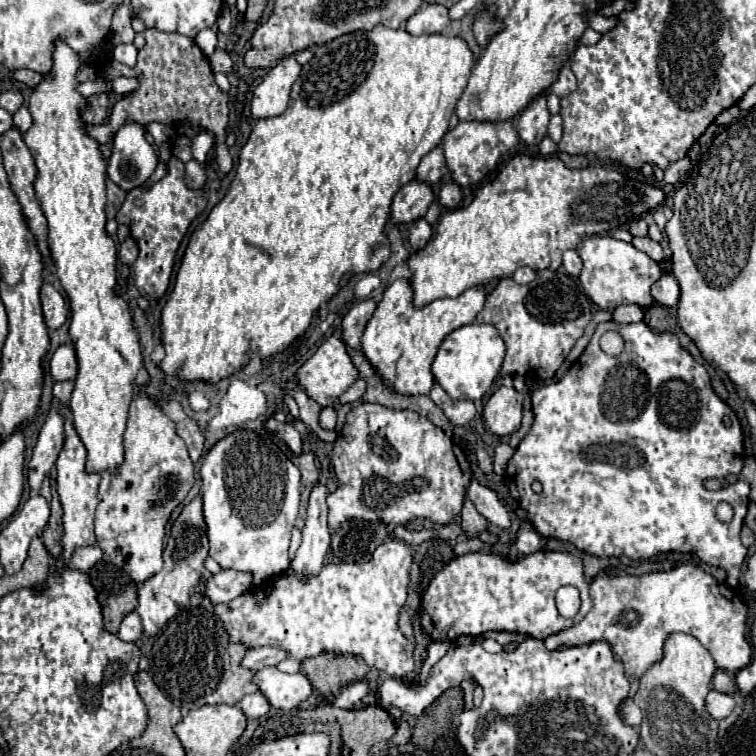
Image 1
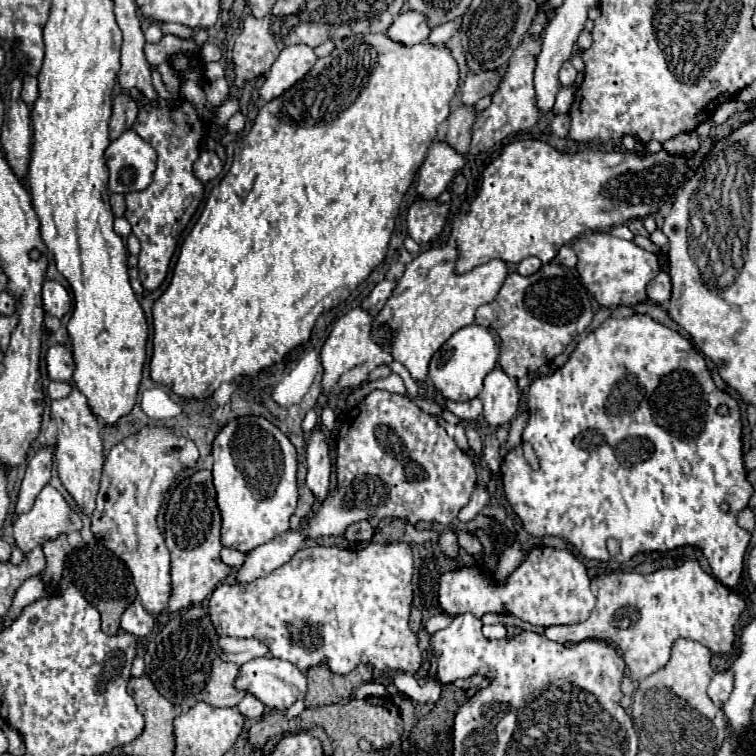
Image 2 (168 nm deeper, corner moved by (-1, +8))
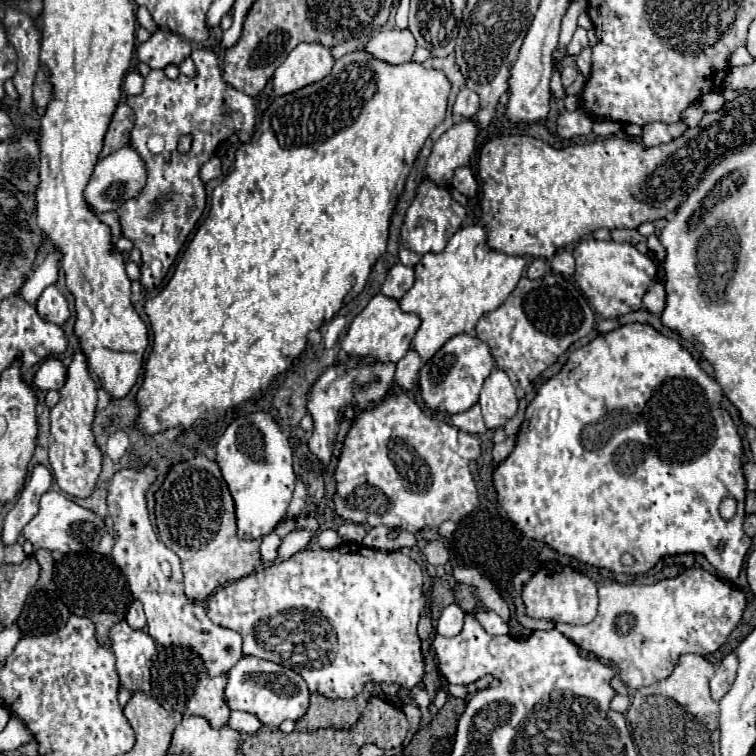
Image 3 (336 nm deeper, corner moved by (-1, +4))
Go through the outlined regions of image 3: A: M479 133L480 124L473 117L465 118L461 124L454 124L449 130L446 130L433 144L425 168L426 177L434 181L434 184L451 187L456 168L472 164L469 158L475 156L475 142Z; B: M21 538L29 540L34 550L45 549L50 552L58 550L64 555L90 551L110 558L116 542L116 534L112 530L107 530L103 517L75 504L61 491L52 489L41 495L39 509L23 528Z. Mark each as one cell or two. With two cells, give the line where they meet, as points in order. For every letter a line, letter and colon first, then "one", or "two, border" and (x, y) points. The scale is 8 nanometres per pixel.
A: one
B: one

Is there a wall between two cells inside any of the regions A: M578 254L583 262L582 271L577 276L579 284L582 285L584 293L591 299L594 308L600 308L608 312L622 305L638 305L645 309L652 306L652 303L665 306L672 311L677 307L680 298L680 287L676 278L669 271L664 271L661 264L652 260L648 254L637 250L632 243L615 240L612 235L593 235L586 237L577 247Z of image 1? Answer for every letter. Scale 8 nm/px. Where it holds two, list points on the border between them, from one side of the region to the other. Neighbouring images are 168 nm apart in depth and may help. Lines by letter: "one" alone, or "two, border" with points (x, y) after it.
A: two, border (664, 271), (650, 287), (653, 302)

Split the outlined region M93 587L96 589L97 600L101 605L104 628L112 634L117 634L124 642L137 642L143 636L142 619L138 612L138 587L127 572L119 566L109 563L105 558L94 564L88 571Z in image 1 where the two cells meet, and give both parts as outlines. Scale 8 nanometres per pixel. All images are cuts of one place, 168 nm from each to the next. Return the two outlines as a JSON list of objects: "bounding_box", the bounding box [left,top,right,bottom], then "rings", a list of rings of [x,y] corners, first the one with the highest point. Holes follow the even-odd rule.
[{"bounding_box":[87,558,138,634],"rings":[[[105,558],[94,564],[87,573],[101,605],[104,628],[117,634],[122,619],[138,607],[137,584],[127,572]]]},{"bounding_box":[117,611,143,642],"rings":[[[132,611],[127,614],[119,627],[119,632],[117,632],[118,638],[124,640],[124,642],[137,642],[143,636],[143,625],[142,619],[140,618],[138,612]]]}]

